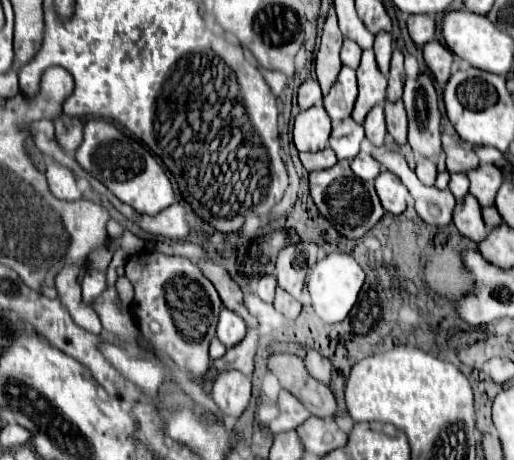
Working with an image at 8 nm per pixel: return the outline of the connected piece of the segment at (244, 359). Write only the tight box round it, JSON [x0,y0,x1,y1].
[214,327,260,375]

